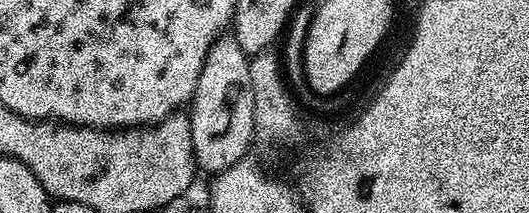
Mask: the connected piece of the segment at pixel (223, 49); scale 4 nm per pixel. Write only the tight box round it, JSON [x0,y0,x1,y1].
[188,35,256,175]

